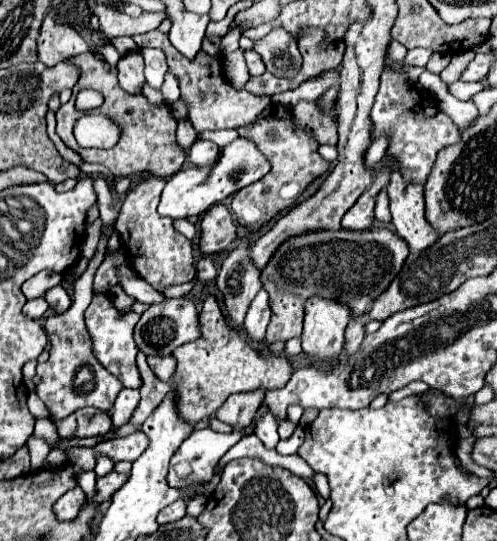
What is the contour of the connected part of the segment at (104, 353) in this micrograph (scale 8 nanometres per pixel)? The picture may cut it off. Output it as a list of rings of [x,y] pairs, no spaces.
[[[98,294],[92,298],[92,304],[88,306],[86,314],[86,330],[90,334],[92,340],[92,352],[98,358],[98,362],[112,372],[124,388],[140,388],[142,386],[142,378],[140,372],[136,368],[136,344],[134,344],[134,326],[140,320],[140,314],[136,312],[128,312],[124,316],[120,316],[120,312],[114,308],[112,300],[108,294]]]

